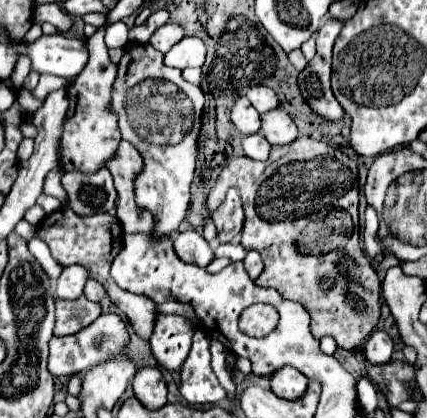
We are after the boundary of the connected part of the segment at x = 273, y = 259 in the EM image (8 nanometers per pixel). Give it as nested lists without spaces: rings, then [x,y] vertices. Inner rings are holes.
[[[299,137],[287,147],[287,153],[273,163],[261,163],[249,157],[231,159],[221,171],[213,191],[207,197],[209,209],[217,209],[229,187],[237,187],[243,199],[245,223],[241,245],[257,249],[265,263],[263,273],[255,279],[259,287],[273,287],[285,299],[299,301],[311,315],[311,333],[315,339],[331,335],[341,349],[361,351],[363,341],[375,329],[381,317],[381,283],[373,267],[373,259],[361,249],[359,237],[351,233],[351,241],[343,245],[343,253],[319,253],[319,257],[303,257],[295,233],[303,225],[295,221],[311,221],[325,209],[343,209],[347,213],[359,207],[357,163],[323,141]],[[321,281],[331,283],[331,289],[321,289]]]

